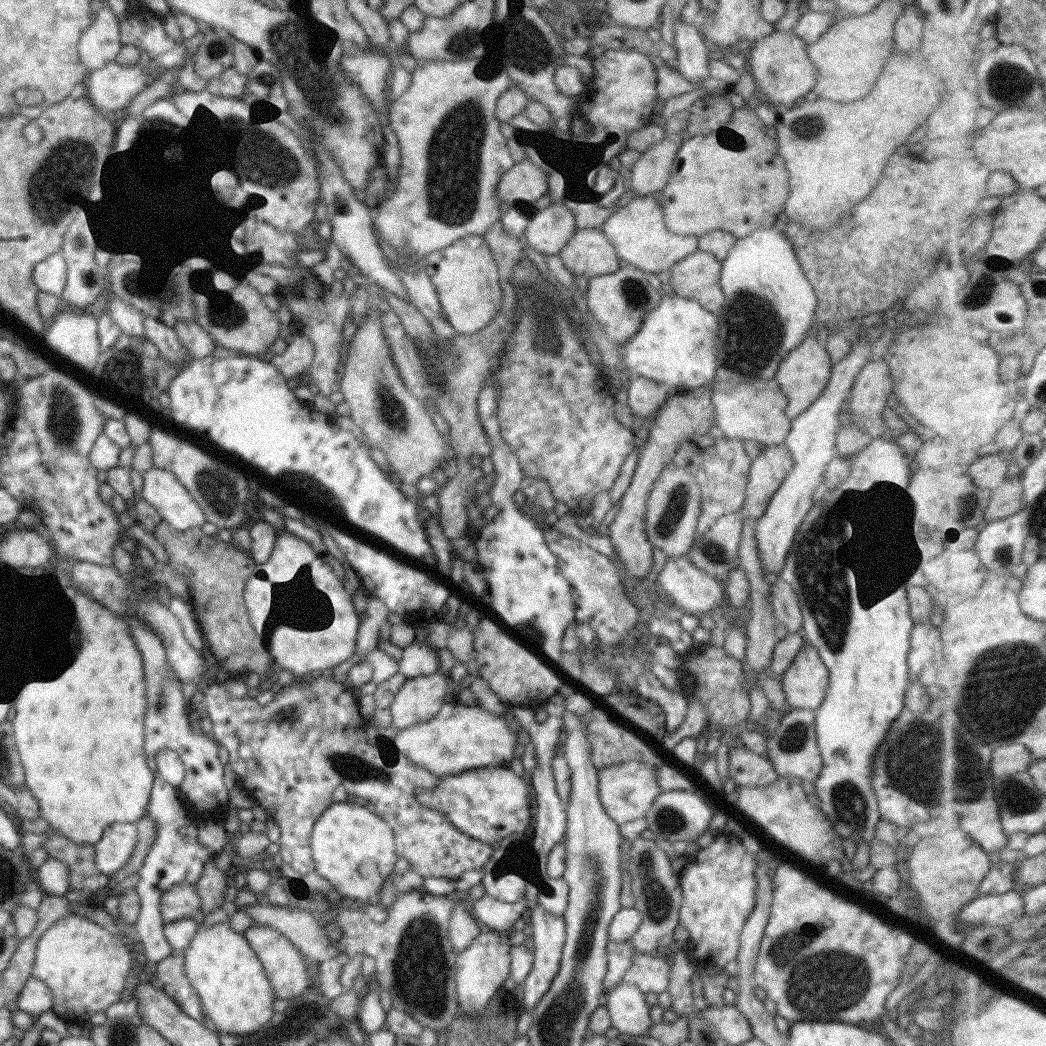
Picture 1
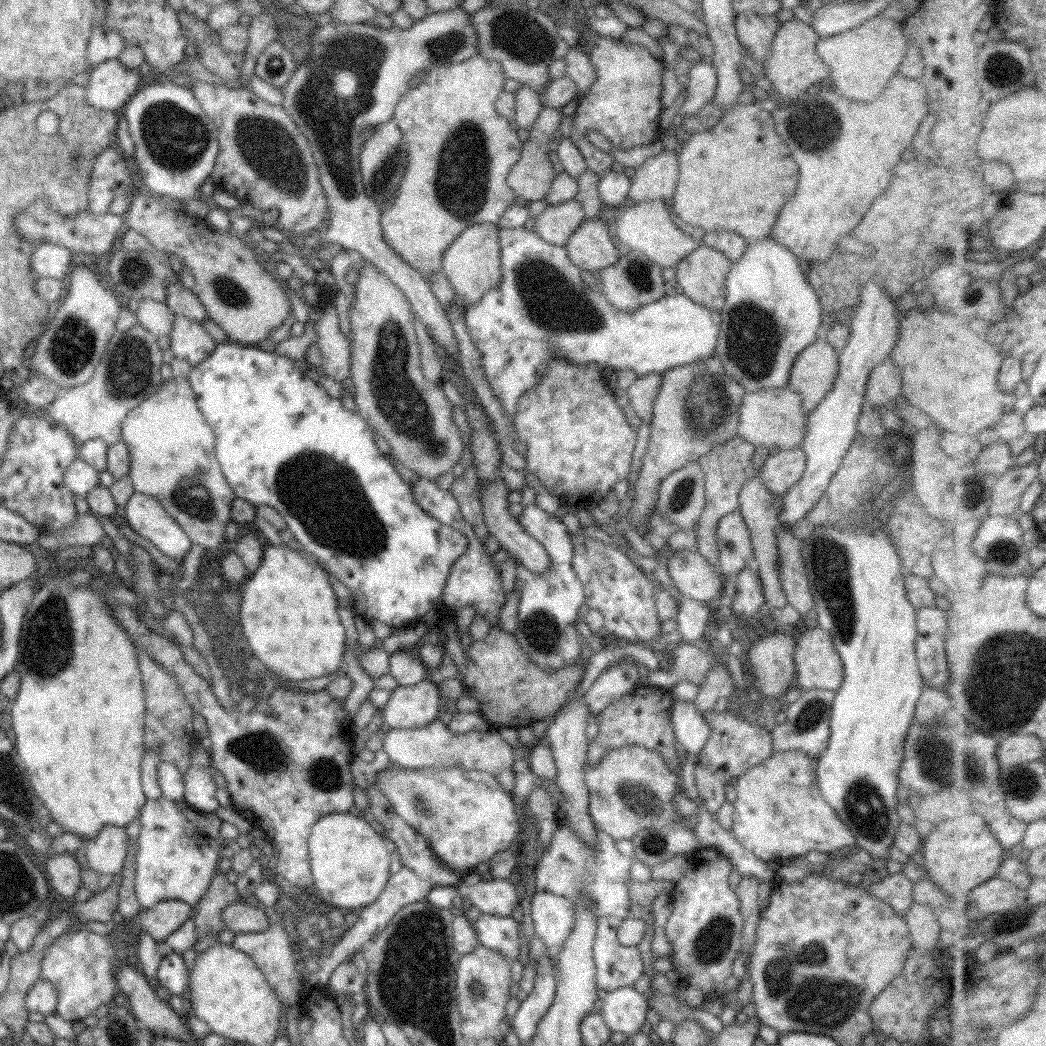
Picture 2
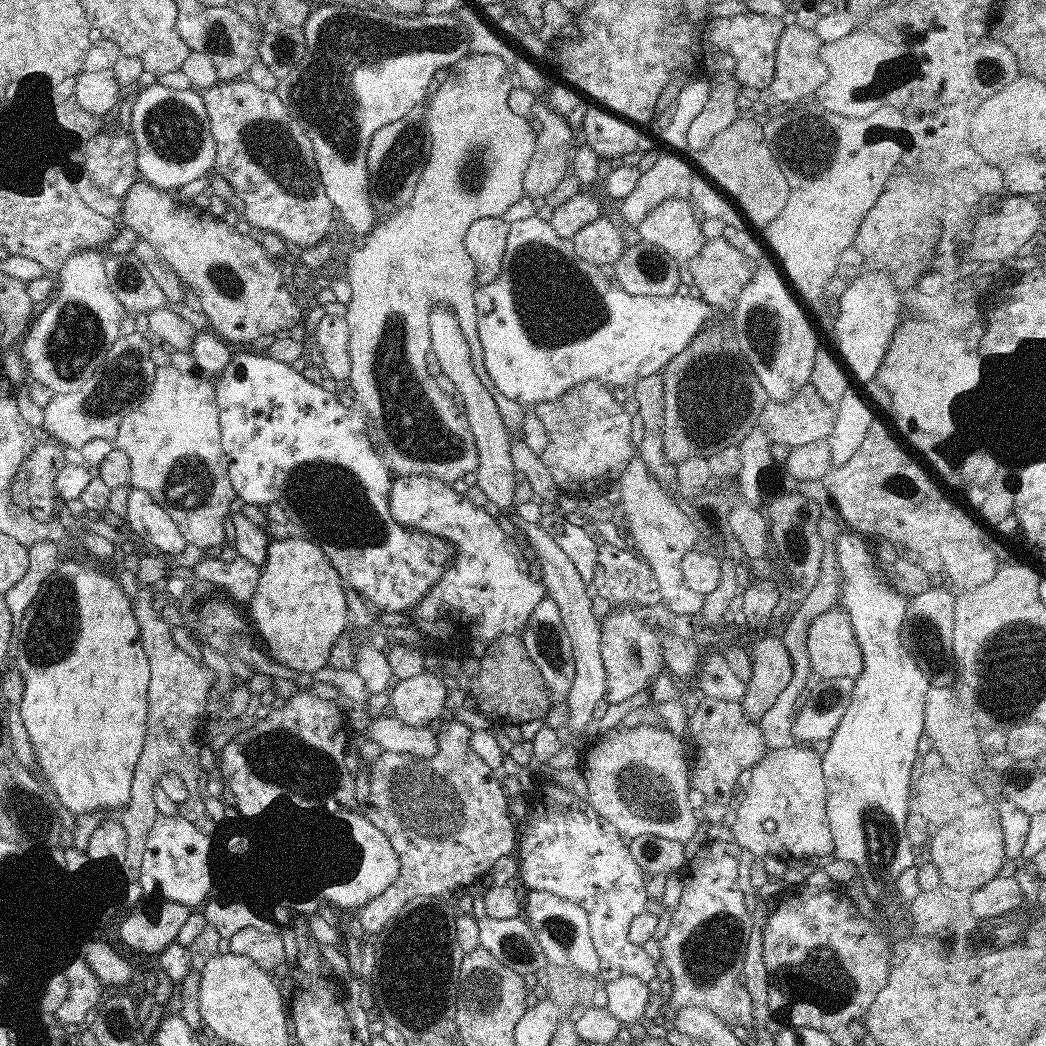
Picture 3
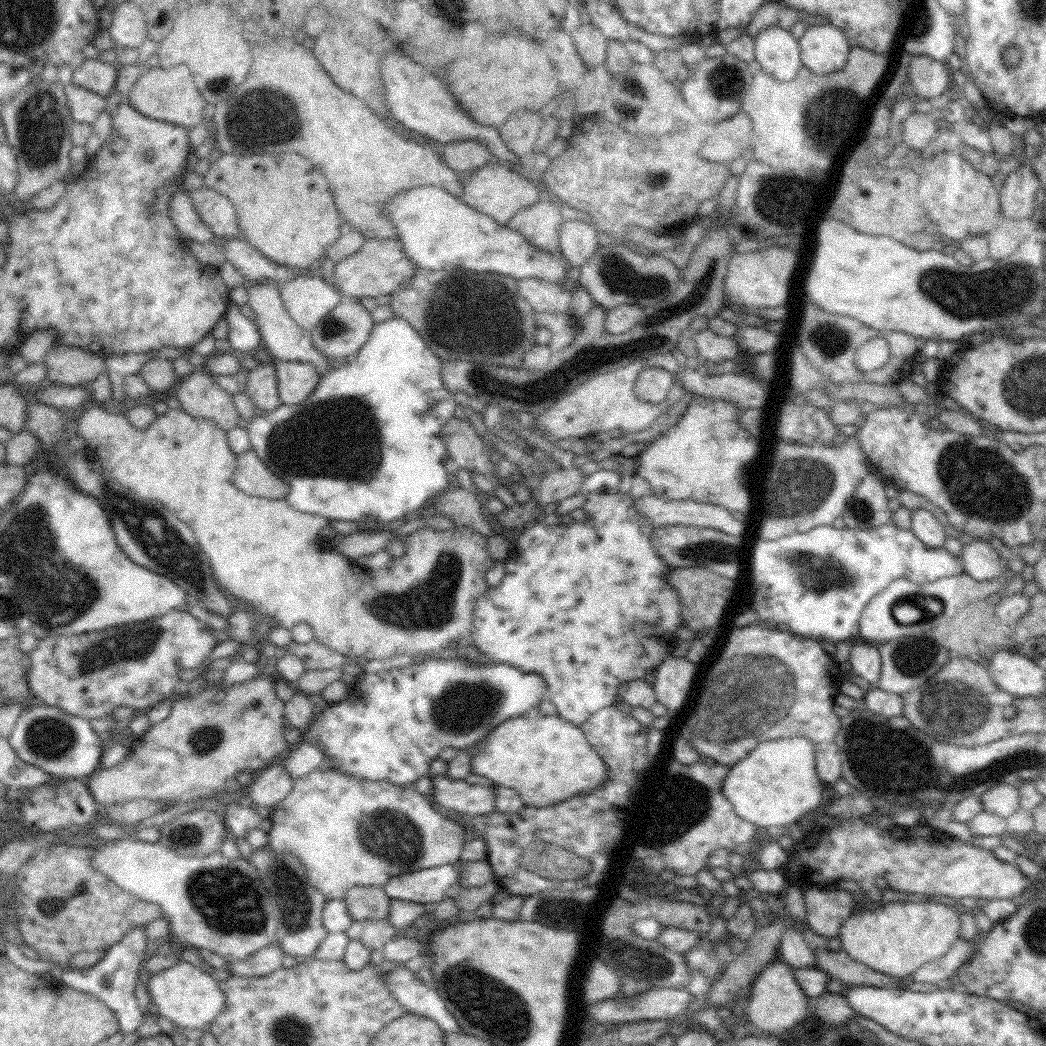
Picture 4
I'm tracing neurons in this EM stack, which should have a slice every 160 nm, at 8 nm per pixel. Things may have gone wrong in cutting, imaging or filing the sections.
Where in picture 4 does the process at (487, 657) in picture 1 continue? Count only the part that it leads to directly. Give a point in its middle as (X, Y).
(709, 598)

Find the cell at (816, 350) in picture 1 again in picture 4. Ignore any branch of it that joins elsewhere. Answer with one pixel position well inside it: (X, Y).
(497, 190)

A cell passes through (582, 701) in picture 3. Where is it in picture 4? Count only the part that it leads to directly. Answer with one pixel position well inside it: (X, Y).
(661, 512)

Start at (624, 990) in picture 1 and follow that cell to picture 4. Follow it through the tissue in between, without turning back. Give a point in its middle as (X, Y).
(981, 562)

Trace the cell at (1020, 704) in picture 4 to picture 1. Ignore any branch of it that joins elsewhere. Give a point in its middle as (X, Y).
(481, 971)

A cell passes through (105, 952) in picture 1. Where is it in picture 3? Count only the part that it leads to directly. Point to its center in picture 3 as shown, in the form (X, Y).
(86, 990)

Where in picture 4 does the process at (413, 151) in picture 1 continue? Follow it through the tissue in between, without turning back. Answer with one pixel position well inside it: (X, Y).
(266, 553)

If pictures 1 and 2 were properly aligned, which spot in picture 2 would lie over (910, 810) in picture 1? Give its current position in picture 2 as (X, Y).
(921, 793)

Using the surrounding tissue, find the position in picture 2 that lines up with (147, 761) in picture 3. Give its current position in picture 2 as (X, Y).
(146, 762)

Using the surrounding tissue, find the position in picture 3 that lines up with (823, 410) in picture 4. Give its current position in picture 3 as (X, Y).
(730, 796)

